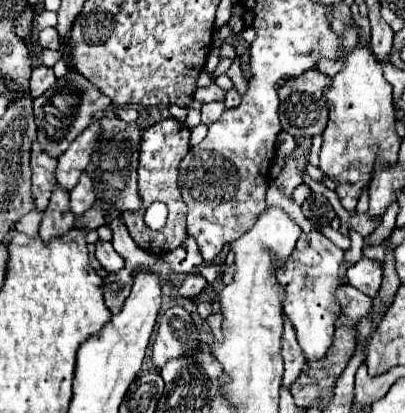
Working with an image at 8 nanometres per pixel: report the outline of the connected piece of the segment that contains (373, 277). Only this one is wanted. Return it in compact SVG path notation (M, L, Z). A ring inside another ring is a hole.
M361 258L357 264L353 264L347 270L347 282L357 290L361 290L363 294L377 298L379 286L381 286L381 272L383 270L375 260Z

